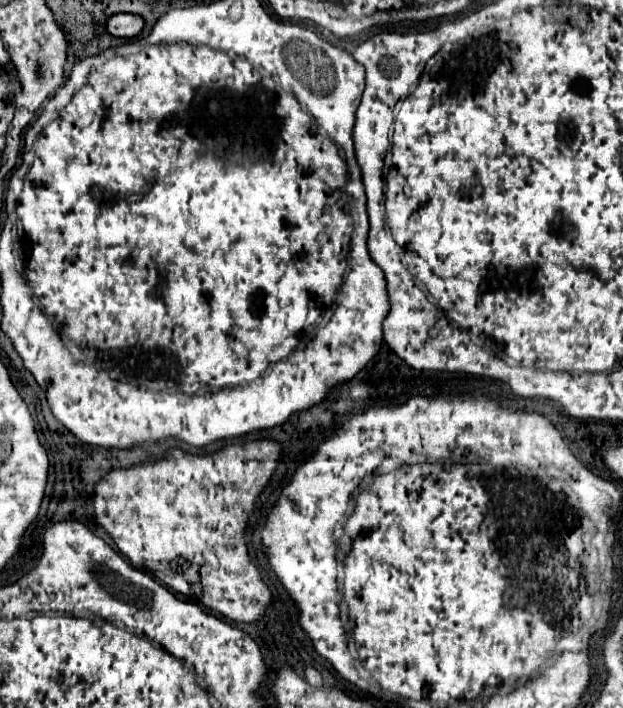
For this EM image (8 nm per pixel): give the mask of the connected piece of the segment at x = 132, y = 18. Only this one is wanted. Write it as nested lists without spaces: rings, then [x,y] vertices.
[[[113,14],[107,20],[107,32],[115,38],[133,38],[141,32],[143,20],[135,14]]]

